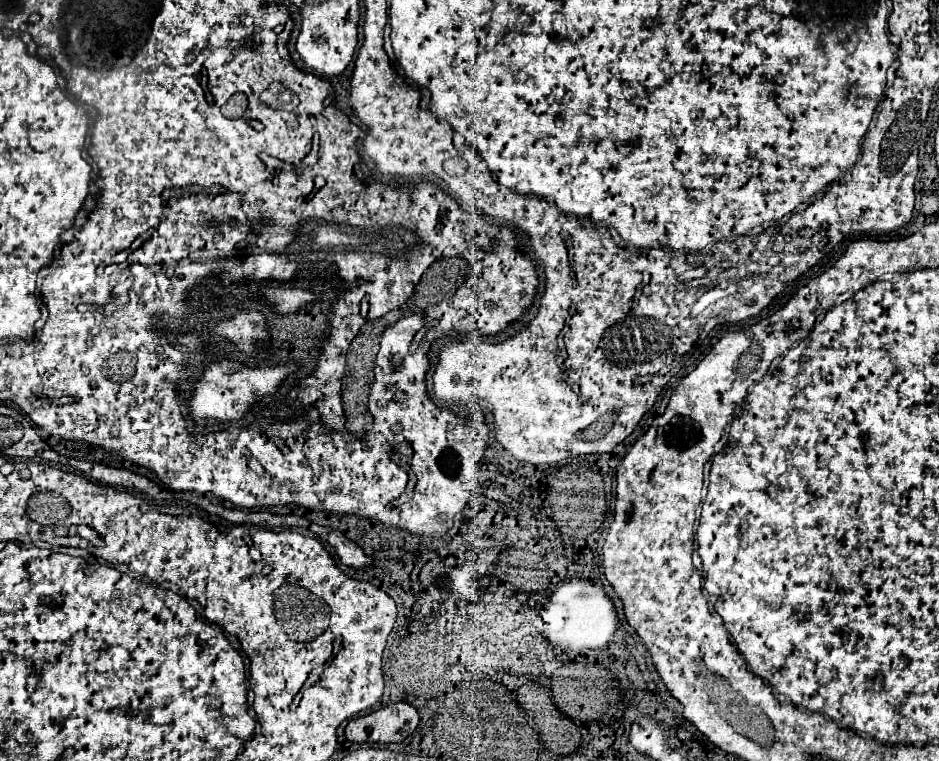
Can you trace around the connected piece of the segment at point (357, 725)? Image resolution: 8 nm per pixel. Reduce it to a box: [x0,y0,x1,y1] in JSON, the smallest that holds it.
[346,702,420,744]

